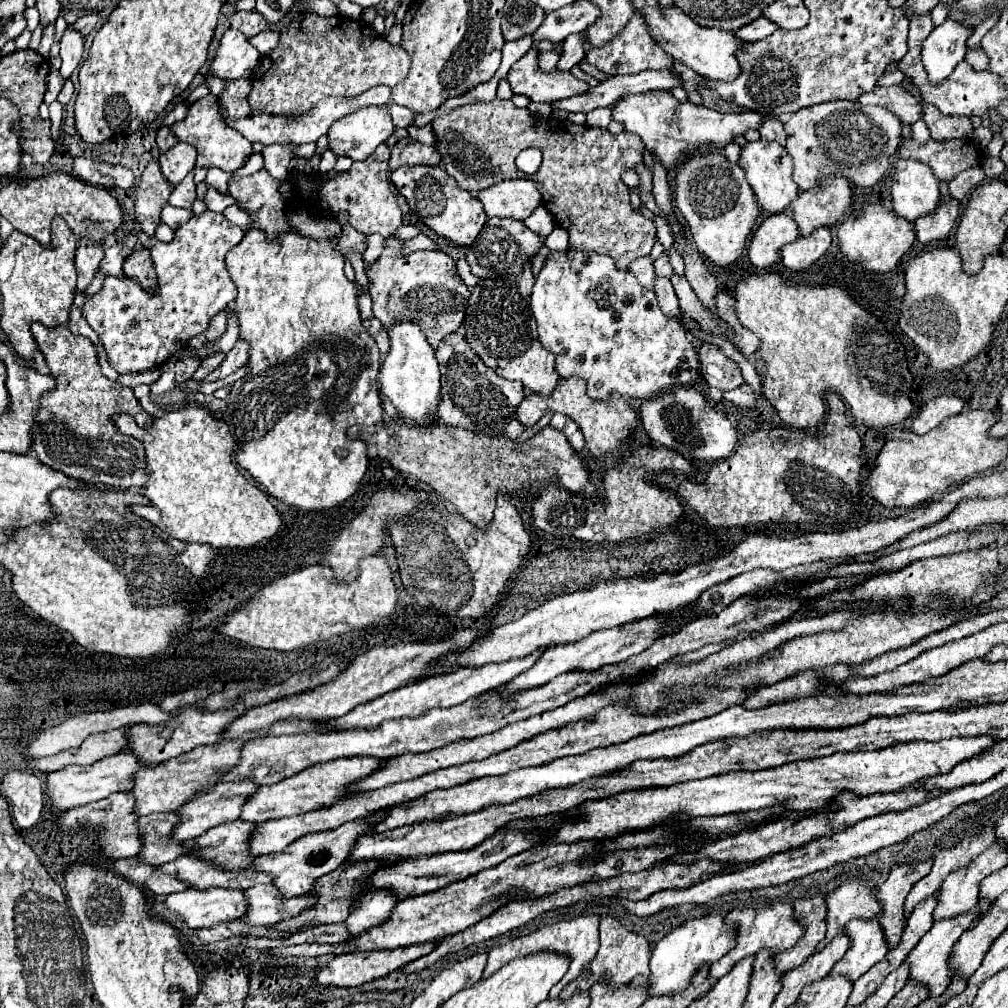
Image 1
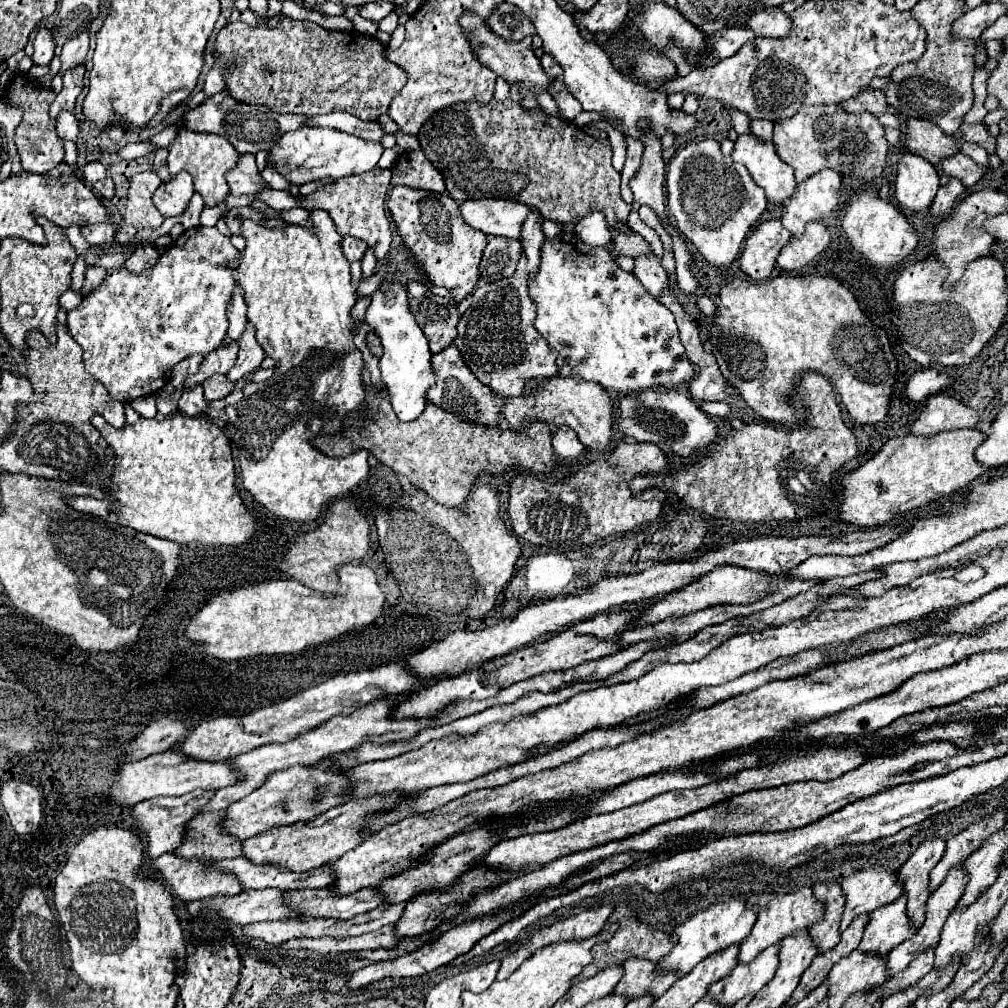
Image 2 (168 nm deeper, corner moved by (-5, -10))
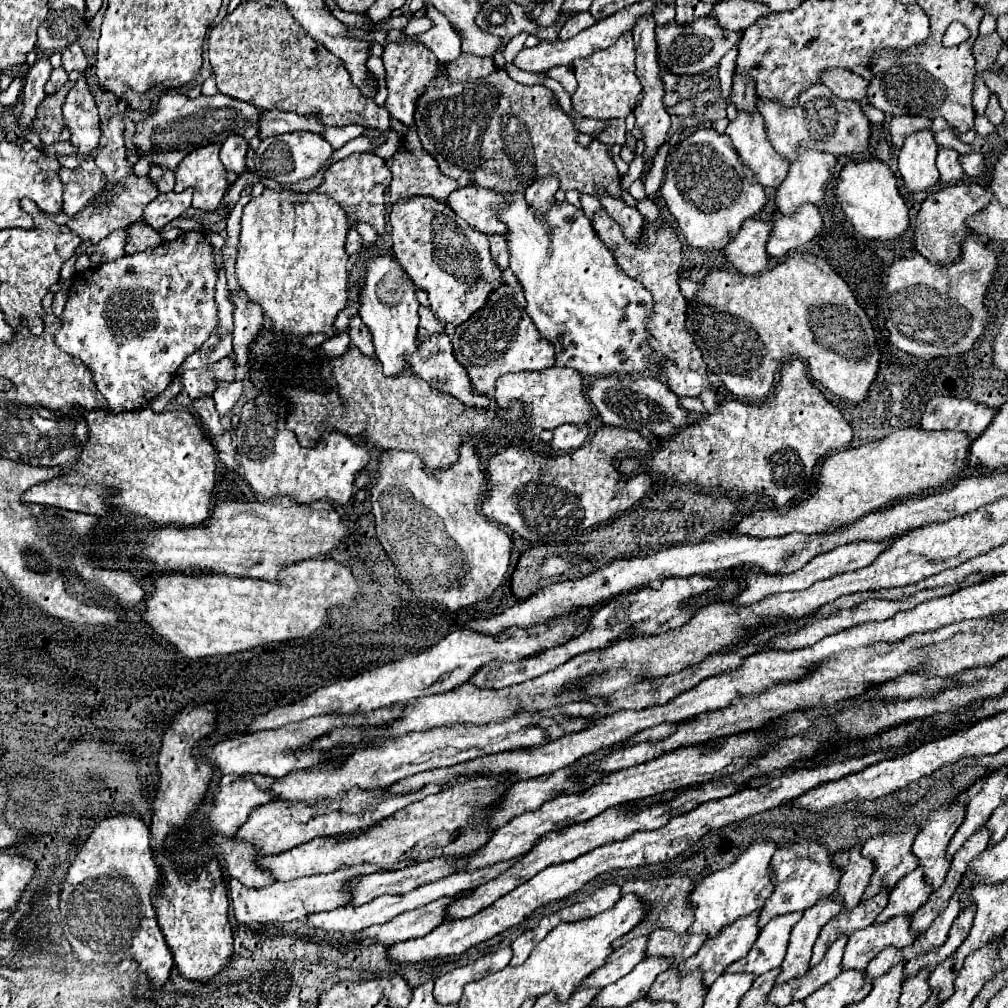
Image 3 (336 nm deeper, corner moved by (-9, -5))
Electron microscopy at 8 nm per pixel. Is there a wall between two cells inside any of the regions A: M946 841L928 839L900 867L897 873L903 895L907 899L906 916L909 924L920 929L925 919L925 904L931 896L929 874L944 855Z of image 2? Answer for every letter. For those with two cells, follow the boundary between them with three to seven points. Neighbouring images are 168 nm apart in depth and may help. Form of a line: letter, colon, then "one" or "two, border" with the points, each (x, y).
A: one

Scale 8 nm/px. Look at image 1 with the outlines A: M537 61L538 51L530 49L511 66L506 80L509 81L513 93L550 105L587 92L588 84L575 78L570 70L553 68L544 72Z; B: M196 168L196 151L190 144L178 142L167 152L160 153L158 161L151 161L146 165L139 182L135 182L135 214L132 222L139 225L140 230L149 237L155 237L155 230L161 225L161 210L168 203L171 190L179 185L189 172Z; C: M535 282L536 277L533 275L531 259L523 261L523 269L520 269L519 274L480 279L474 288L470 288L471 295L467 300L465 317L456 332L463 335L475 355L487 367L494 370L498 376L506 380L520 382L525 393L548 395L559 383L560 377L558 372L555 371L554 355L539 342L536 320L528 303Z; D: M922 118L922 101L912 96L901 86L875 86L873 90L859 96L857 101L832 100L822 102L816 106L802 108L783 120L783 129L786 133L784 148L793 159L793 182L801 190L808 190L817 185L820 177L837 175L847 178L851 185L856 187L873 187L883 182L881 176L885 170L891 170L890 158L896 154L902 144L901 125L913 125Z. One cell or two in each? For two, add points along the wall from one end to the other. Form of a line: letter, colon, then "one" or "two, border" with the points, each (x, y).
A: one
B: two, border (158, 161), (162, 177), (174, 186)
C: one
D: two, border (855, 101), (862, 104), (880, 105), (889, 109), (902, 122)

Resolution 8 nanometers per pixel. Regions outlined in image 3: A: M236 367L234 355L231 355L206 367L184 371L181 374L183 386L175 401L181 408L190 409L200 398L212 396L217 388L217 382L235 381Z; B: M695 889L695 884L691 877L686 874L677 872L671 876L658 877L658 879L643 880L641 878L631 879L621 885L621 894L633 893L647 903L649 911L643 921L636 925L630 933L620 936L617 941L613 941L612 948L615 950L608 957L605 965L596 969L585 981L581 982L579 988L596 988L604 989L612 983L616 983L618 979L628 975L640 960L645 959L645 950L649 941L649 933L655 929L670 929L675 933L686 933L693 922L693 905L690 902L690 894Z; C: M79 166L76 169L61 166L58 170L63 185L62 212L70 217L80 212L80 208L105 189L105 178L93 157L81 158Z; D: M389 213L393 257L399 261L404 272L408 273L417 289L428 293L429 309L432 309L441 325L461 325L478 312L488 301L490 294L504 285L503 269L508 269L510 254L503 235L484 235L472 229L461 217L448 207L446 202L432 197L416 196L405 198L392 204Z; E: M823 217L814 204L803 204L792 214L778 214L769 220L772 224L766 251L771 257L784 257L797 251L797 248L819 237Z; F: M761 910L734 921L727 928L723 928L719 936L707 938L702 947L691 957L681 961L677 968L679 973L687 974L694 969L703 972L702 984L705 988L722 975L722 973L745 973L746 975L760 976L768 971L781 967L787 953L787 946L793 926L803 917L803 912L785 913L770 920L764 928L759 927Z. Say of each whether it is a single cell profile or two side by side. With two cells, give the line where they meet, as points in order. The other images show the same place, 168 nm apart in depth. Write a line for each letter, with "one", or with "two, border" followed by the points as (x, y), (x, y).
A: one
B: two, border (648, 936), (637, 934), (615, 950)
C: one
D: two, border (488, 236), (487, 241), (490, 254), (502, 270)
E: one
F: two, border (761, 928), (747, 952), (738, 960), (732, 962), (724, 970), (725, 972)

